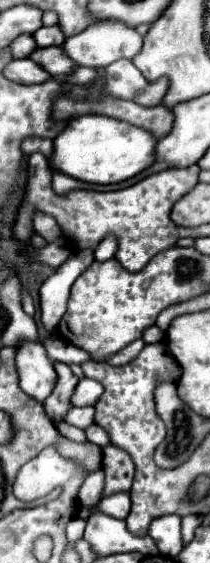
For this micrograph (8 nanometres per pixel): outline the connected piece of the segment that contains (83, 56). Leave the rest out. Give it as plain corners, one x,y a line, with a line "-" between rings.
107,20
107,22
95,22
89,28
85,28
81,34
75,34
65,40
65,54
71,58
77,66
87,66
87,68
107,68
111,62
121,60
121,58
133,58
143,44
143,36
139,36
133,28
119,24
117,20

